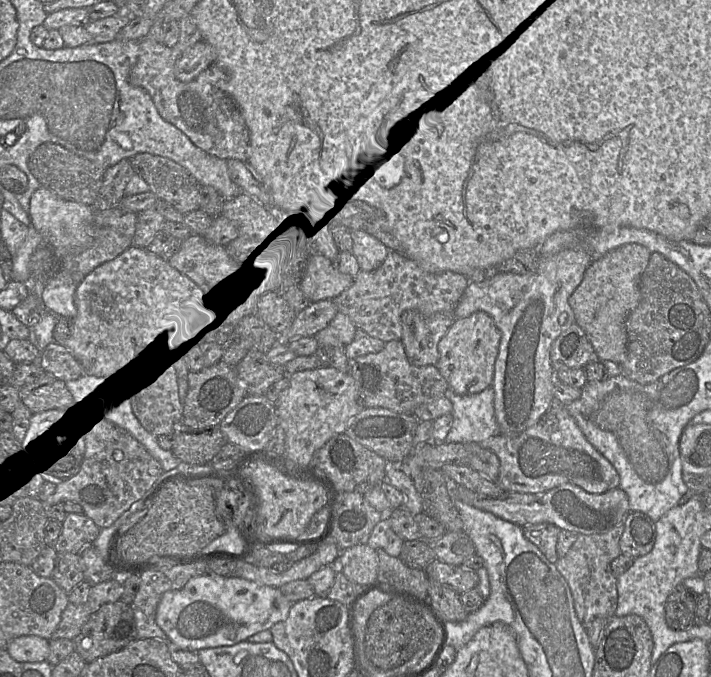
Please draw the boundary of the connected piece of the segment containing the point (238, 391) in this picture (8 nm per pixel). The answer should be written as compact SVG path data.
M222 360L199 372L191 372L183 405L182 424L190 427L194 432L217 428L227 414L246 396L246 390L238 378L236 369Z

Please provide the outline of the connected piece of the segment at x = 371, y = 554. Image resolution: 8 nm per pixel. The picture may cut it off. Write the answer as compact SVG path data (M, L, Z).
M359 544L342 550L331 566L341 571L351 582L360 588L367 587L377 580L378 558L376 550L368 544Z

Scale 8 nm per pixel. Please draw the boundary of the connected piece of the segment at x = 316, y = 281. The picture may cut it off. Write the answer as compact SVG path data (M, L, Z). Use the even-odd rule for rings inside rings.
M312 255L299 288L311 303L315 303L326 299L333 300L347 290L354 279L348 274L341 273L335 263L326 257Z

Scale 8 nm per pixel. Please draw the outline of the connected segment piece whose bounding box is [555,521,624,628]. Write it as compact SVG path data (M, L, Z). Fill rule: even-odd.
M621 521L602 534L579 534L567 554L555 563L570 587L576 615L585 628L596 618L610 619L615 616L617 577L611 571L611 562L621 554L619 540L623 530L624 522Z

